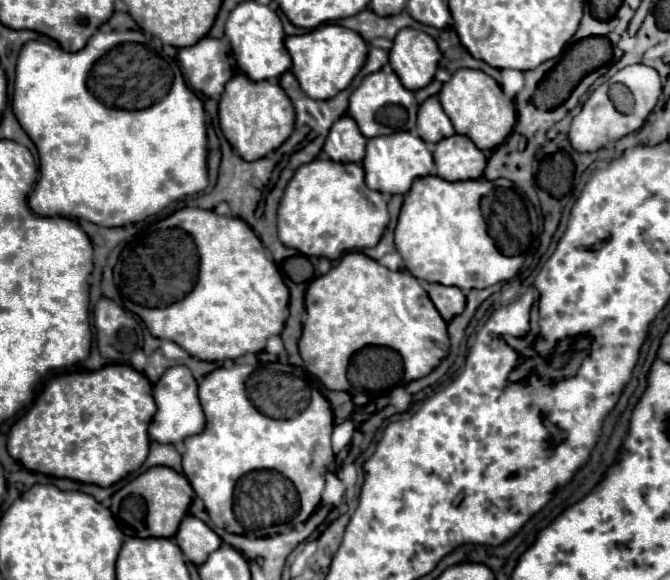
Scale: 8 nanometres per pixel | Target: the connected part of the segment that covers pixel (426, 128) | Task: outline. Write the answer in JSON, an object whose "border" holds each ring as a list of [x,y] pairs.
{"border":[[[431,96],[427,98],[421,106],[419,106],[419,114],[417,114],[417,132],[419,136],[423,136],[423,140],[427,140],[429,144],[435,144],[447,136],[453,136],[453,124],[447,118],[447,114],[443,112],[439,98]]]}

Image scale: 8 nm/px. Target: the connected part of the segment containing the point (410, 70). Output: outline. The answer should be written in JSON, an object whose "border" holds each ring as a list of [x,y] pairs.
{"border":[[[413,28],[399,30],[389,52],[389,64],[407,90],[425,88],[433,80],[439,60],[441,52],[437,42],[429,34]]]}

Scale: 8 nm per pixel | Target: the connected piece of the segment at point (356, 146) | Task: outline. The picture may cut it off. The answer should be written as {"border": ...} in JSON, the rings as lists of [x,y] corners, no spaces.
{"border":[[[345,114],[331,126],[323,152],[333,162],[361,162],[365,156],[365,144],[367,138],[359,132],[355,120]]]}

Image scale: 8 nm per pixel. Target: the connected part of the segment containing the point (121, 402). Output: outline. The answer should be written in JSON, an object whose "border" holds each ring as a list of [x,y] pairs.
{"border":[[[109,364],[99,370],[59,374],[47,382],[45,390],[29,408],[29,412],[11,426],[7,450],[31,472],[69,478],[85,484],[113,486],[129,472],[135,472],[149,454],[147,426],[151,422],[151,416],[155,414],[151,388],[153,386],[147,376],[137,372],[129,364]]]}

